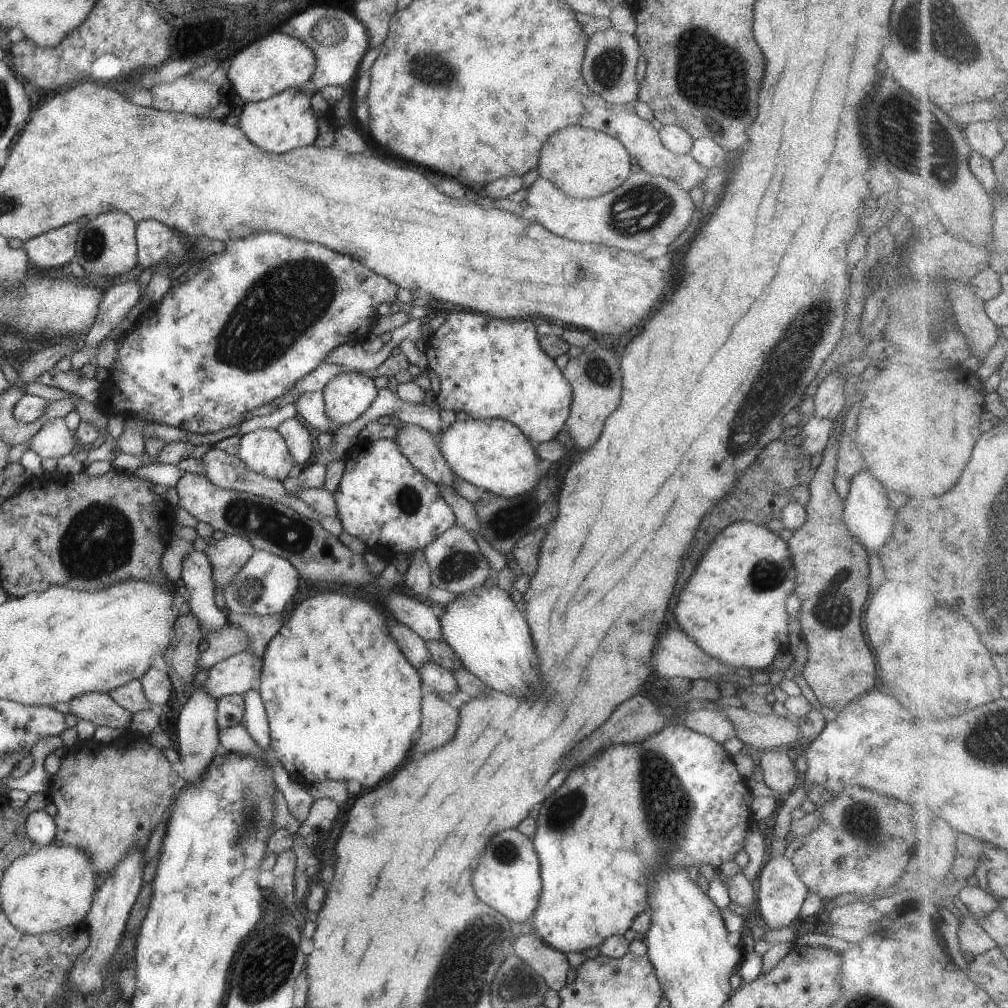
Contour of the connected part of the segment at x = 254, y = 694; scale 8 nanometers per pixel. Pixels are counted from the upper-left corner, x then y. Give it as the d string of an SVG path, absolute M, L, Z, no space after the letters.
M255 687L243 695L245 700L243 726L260 748L269 750L270 728L264 702L260 697L259 690Z

